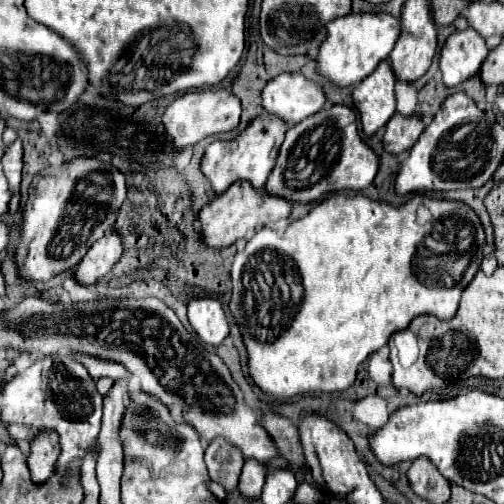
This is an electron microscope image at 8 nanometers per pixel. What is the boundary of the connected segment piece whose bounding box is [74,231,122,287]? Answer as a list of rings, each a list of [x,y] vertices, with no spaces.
[[[108,231],[102,239],[98,239],[92,249],[82,257],[82,261],[74,269],[74,281],[78,285],[94,285],[102,279],[122,257],[122,241],[120,235]]]

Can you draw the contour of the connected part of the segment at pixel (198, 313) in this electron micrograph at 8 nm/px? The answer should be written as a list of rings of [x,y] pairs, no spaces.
[[[192,299],[188,303],[188,321],[206,345],[218,347],[228,337],[228,321],[218,299]]]

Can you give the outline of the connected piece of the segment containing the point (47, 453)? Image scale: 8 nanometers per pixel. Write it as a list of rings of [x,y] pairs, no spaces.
[[[44,431],[32,441],[32,449],[28,455],[28,469],[34,483],[38,485],[46,483],[52,477],[58,455],[60,455],[58,437],[54,433]]]

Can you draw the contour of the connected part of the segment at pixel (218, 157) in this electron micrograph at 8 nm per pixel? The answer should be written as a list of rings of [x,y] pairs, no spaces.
[[[264,113],[262,117],[258,117],[254,123],[250,123],[236,139],[232,141],[214,141],[212,145],[206,147],[206,153],[202,157],[200,169],[206,175],[206,179],[212,185],[212,191],[216,195],[224,193],[234,181],[248,181],[250,185],[254,185],[254,189],[262,191],[266,177],[270,175],[270,169],[274,167],[274,161],[278,157],[278,149],[284,141],[284,133],[286,133],[286,123],[280,121],[274,115]]]

